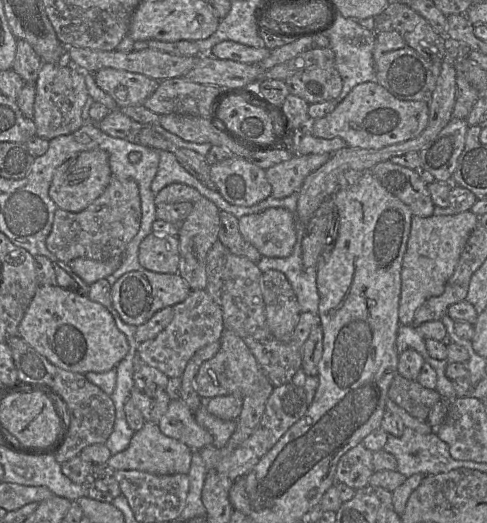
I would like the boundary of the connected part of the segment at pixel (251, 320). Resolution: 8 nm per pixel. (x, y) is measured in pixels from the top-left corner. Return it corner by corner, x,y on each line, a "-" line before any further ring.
219,240
207,255
206,290
221,307
225,328
243,339
270,382
278,387
291,382
301,370
303,345
312,328
320,324
320,317
318,314
301,312
292,338
288,342
277,339
267,326
261,276
262,272
255,263
245,256
233,254

